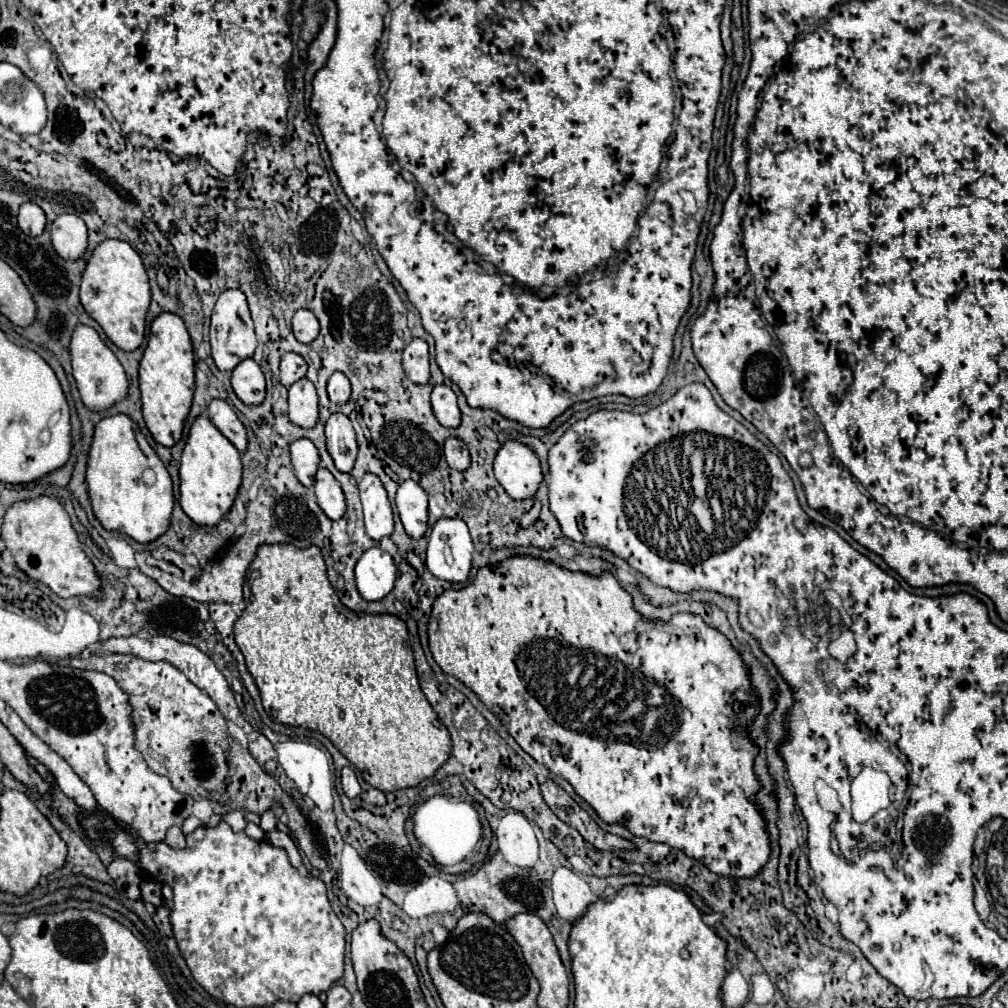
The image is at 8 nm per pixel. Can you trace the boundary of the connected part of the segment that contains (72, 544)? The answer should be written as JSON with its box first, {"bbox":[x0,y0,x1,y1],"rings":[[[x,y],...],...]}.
{"bbox":[1,496,101,598],"rings":[[[37,496],[11,504],[3,516],[1,538],[7,550],[13,554],[15,564],[35,582],[47,586],[61,598],[71,596],[101,596],[97,576],[91,560],[85,556],[77,532],[71,526],[69,514],[57,498]]]}

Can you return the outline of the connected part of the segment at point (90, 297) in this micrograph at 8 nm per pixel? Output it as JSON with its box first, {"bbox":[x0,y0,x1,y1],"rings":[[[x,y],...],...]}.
{"bbox":[79,240,151,350],"rings":[[[103,240],[87,260],[79,290],[85,312],[121,350],[135,350],[145,338],[145,314],[151,302],[149,278],[141,256],[123,240]]]}

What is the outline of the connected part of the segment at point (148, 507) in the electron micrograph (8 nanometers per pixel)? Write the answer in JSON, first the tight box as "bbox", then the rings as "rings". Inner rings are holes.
{"bbox":[85,414,173,544],"rings":[[[115,414],[99,420],[93,430],[93,440],[87,456],[85,472],[89,502],[95,518],[105,530],[119,530],[133,540],[145,544],[159,538],[169,528],[169,518],[173,510],[173,482],[153,452],[139,448],[135,436],[135,422],[125,414]],[[151,470],[151,482],[145,480],[145,472]]]}

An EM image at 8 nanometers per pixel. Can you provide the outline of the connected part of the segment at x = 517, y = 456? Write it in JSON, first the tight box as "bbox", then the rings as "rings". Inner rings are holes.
{"bbox":[493,440,543,500],"rings":[[[507,440],[499,448],[493,468],[499,484],[515,500],[531,498],[543,480],[537,454],[517,440]]]}

